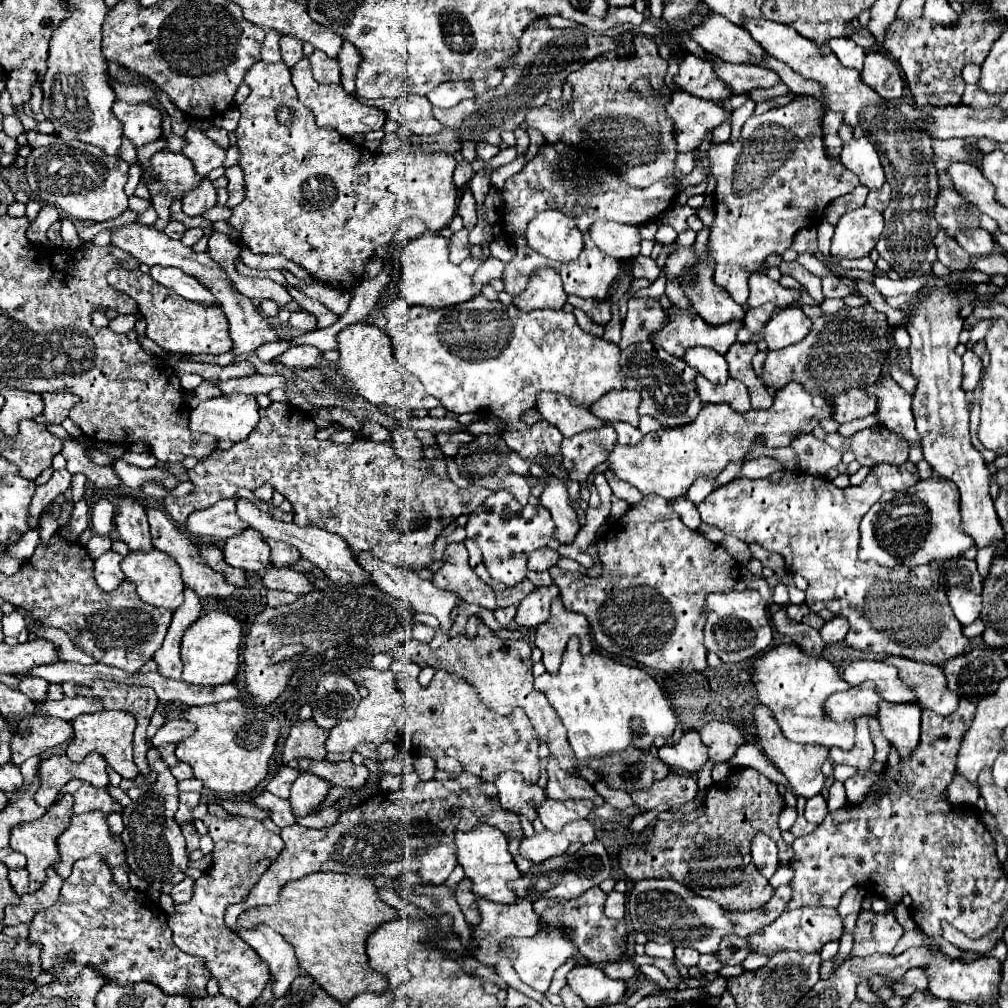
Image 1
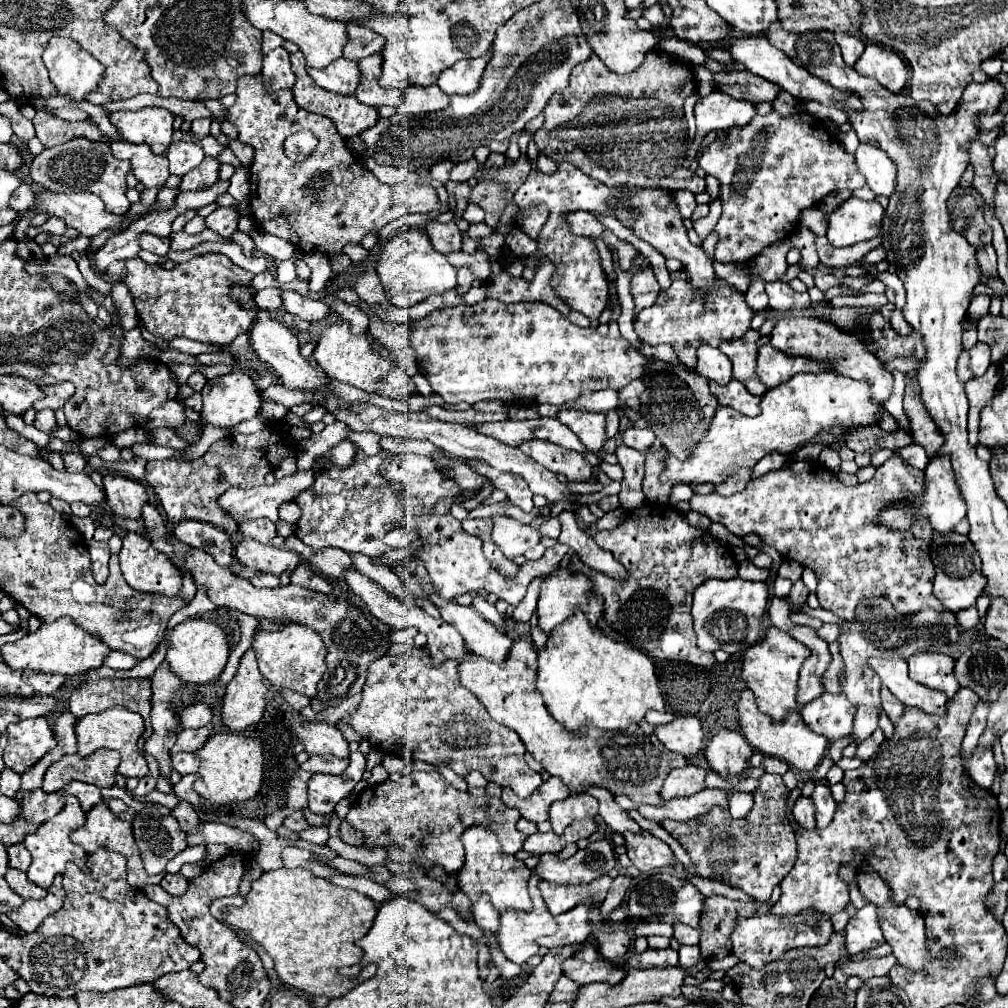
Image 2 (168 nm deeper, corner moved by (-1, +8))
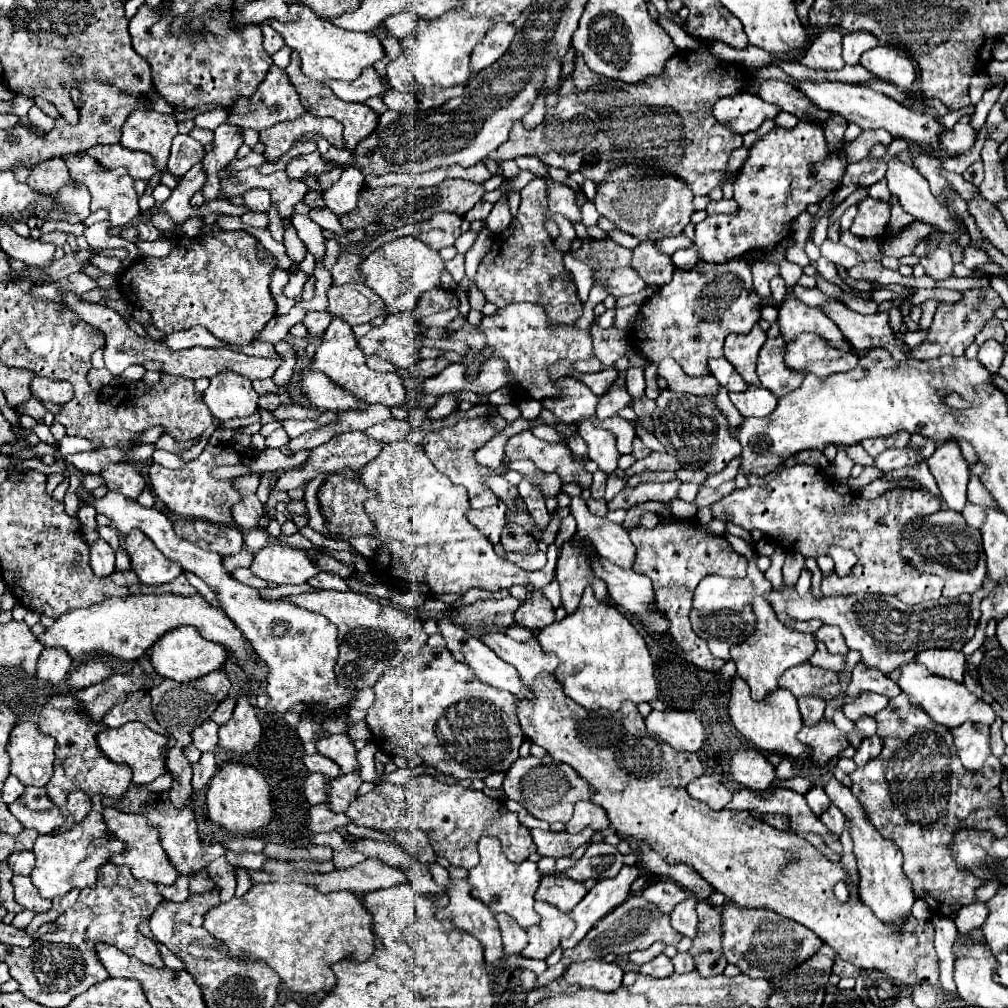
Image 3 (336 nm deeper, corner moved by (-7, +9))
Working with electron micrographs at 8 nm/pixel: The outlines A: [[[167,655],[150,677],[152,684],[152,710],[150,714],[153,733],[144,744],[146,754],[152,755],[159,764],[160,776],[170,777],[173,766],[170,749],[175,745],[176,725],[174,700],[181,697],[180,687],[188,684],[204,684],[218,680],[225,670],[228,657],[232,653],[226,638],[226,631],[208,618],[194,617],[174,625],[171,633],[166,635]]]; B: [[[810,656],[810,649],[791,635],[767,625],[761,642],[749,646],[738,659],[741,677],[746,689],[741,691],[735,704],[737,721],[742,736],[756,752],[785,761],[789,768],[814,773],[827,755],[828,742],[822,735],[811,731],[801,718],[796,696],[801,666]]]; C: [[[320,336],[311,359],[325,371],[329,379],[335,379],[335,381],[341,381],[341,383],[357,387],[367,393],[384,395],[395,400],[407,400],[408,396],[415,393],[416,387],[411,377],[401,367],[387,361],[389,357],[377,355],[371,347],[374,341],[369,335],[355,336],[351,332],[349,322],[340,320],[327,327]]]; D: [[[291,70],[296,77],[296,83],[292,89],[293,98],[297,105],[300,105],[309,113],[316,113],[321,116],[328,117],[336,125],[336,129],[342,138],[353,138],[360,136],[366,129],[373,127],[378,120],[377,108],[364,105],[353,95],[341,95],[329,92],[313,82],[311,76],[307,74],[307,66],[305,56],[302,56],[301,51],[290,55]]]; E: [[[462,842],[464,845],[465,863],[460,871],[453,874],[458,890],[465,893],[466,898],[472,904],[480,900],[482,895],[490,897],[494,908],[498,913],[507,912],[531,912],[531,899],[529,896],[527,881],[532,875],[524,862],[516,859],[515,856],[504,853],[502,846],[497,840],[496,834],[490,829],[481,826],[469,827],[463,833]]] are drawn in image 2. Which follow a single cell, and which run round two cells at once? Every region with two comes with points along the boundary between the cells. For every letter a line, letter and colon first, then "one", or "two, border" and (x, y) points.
A: two, border (163, 663), (173, 672), (184, 683)
B: two, border (746, 688), (752, 692), (756, 706), (773, 719), (783, 718), (790, 710), (798, 711)
C: one
D: one
E: one

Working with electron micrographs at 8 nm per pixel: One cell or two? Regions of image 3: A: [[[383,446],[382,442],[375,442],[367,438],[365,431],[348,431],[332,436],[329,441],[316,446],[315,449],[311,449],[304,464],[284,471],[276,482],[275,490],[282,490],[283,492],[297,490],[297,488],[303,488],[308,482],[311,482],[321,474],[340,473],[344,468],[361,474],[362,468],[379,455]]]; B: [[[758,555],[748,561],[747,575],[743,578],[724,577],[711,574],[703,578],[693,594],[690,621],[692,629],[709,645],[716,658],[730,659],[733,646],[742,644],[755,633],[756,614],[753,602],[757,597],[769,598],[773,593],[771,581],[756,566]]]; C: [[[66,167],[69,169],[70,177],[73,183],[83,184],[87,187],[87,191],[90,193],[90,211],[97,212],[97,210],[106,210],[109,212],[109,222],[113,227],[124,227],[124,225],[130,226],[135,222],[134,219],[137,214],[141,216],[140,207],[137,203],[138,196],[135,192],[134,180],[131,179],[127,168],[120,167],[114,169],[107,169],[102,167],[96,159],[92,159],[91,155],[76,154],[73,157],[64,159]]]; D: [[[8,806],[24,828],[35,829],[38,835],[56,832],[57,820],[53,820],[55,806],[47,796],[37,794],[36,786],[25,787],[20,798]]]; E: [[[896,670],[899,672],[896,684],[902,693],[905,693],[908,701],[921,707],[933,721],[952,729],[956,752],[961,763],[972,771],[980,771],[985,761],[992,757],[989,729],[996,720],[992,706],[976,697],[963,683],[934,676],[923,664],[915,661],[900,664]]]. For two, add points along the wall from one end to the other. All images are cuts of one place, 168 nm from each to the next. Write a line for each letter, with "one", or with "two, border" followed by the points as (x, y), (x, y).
A: one
B: one
C: one
D: one
E: two, border (989, 726), (985, 723), (969, 720), (951, 728)

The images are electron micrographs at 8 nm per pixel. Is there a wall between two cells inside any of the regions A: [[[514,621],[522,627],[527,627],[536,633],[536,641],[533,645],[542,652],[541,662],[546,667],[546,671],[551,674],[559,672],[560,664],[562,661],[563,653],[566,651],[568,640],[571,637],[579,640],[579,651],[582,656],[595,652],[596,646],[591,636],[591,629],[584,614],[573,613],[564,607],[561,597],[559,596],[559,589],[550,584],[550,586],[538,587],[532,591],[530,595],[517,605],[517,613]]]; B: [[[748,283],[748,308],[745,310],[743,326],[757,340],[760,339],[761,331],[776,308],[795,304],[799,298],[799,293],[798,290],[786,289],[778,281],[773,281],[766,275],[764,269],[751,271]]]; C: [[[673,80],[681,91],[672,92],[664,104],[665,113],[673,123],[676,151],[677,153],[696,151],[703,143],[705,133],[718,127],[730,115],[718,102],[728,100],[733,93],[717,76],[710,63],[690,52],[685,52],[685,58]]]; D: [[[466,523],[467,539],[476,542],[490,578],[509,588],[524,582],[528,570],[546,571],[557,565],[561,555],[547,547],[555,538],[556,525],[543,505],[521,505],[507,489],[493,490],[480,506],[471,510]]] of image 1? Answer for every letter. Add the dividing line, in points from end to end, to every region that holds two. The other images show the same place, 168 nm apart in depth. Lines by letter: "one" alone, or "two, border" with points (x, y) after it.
A: two, border (558, 596), (550, 604), (549, 619), (539, 624), (533, 630)
B: two, border (748, 307), (754, 307), (769, 301), (776, 307)
C: two, border (681, 91), (683, 90), (701, 99), (712, 100), (717, 103)
D: two, border (546, 546), (536, 548), (529, 555), (527, 558), (528, 569)

